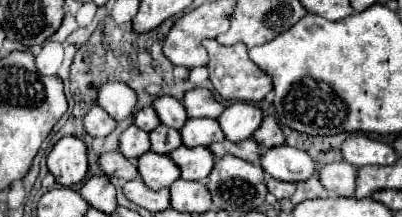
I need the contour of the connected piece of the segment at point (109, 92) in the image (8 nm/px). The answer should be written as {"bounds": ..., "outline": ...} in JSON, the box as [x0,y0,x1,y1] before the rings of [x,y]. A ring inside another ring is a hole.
{"bounds":[96,83,136,121],"outline":[[[104,83],[98,89],[98,99],[96,103],[116,121],[122,121],[126,117],[130,117],[136,109],[136,93],[124,85],[124,83]]]}

